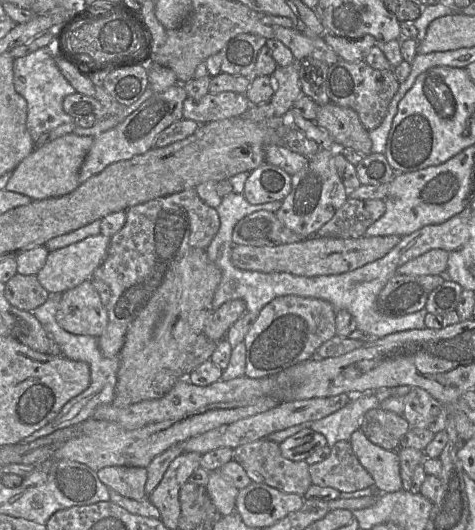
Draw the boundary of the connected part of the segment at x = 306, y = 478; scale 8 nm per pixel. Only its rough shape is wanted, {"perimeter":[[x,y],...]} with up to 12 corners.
{"perimeter":[[260,439],[234,449],[254,483],[303,497],[309,464]]}

